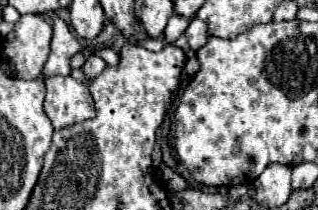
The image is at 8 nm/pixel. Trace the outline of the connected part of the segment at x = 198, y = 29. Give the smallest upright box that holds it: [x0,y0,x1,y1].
[184,17,208,51]

